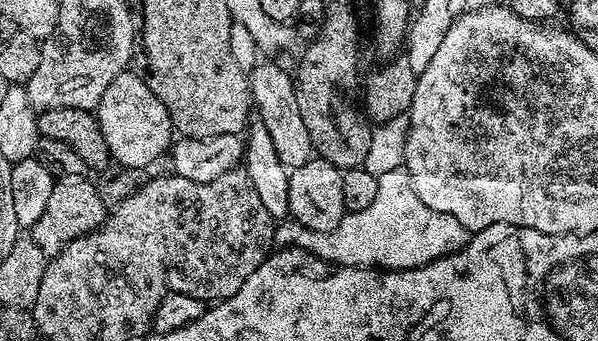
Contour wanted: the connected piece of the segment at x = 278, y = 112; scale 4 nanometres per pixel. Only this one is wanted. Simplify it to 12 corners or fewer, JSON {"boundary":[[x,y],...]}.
{"boundary":[[276,61],[248,71],[255,114],[289,170],[315,151],[294,75]]}

